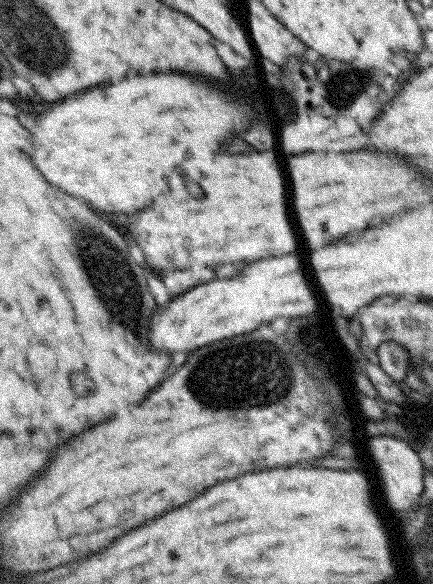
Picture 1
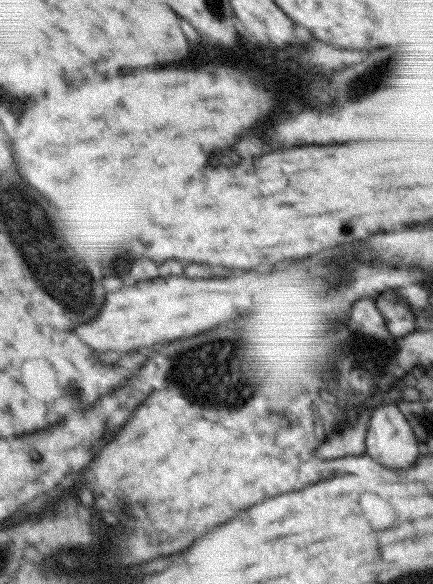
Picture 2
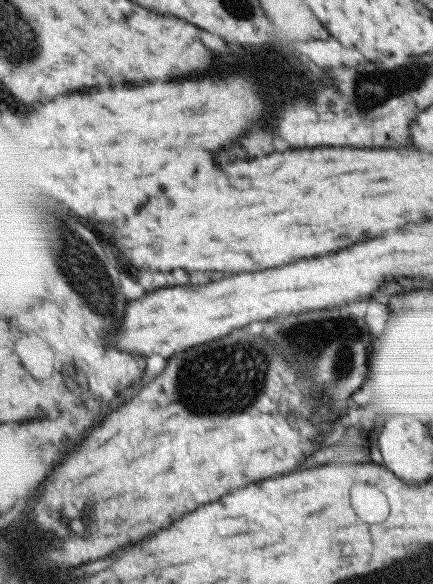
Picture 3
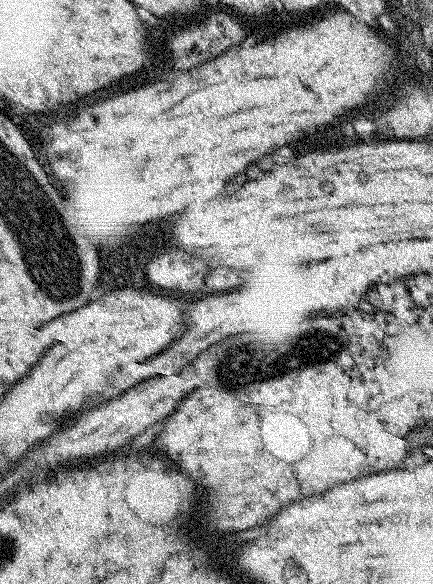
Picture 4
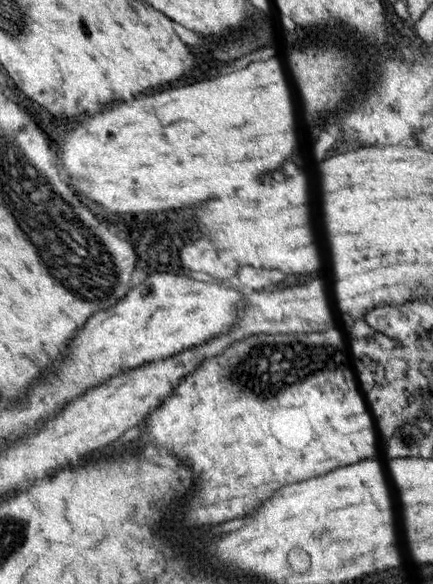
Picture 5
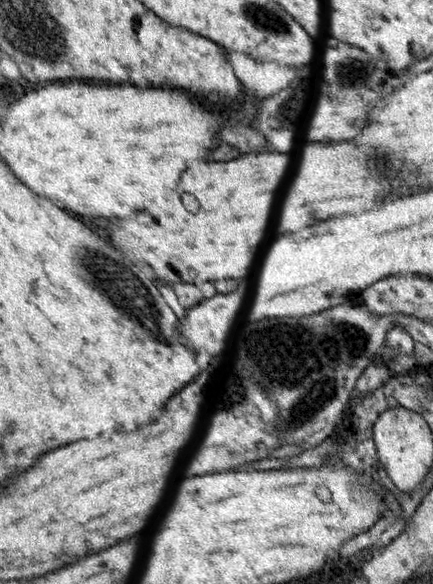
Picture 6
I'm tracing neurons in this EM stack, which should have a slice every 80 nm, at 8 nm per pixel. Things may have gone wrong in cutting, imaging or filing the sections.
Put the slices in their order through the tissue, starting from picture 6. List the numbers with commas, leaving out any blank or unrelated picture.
6, 1, 3, 2, 5, 4

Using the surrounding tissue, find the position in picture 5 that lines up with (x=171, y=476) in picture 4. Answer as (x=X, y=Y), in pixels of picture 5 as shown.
(x=175, y=464)

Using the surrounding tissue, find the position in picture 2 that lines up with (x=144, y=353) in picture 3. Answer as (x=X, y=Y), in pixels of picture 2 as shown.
(x=128, y=343)

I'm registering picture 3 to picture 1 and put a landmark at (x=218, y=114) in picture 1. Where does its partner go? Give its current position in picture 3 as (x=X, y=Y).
(x=209, y=115)

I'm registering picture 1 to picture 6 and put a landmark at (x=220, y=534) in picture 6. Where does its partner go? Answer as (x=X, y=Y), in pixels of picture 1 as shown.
(x=255, y=530)

